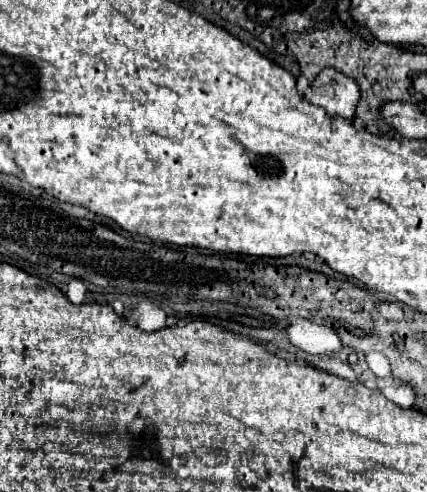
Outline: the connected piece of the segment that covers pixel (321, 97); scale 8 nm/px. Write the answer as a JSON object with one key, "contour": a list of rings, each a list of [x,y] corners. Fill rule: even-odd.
{"contour":[[[322,70],[312,82],[310,102],[322,106],[330,116],[352,118],[356,104],[360,100],[360,88],[356,80],[338,72],[338,70]]]}

